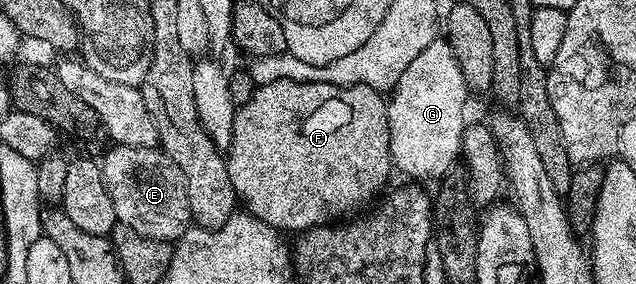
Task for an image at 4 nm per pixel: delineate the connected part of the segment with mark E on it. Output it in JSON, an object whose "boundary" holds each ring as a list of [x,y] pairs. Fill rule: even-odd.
{"boundary":[[[114,145],[109,149],[106,156],[101,156],[100,166],[118,222],[149,239],[177,241],[191,222],[186,182],[180,169],[158,147]]]}

